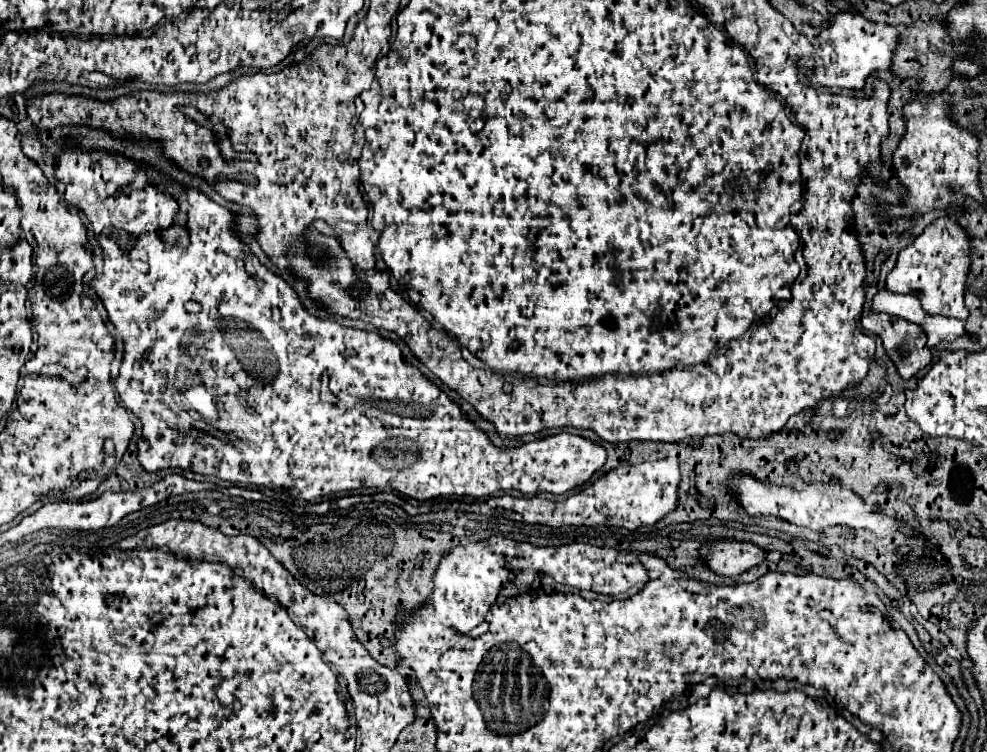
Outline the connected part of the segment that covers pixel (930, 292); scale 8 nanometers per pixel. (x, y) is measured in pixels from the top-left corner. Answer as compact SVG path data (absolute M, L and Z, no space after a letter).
M940 217L906 249L900 251L894 269L886 279L886 289L900 295L916 295L922 299L922 309L930 315L958 317L966 321L968 309L964 305L964 283L970 269L970 245L966 231L952 219Z

